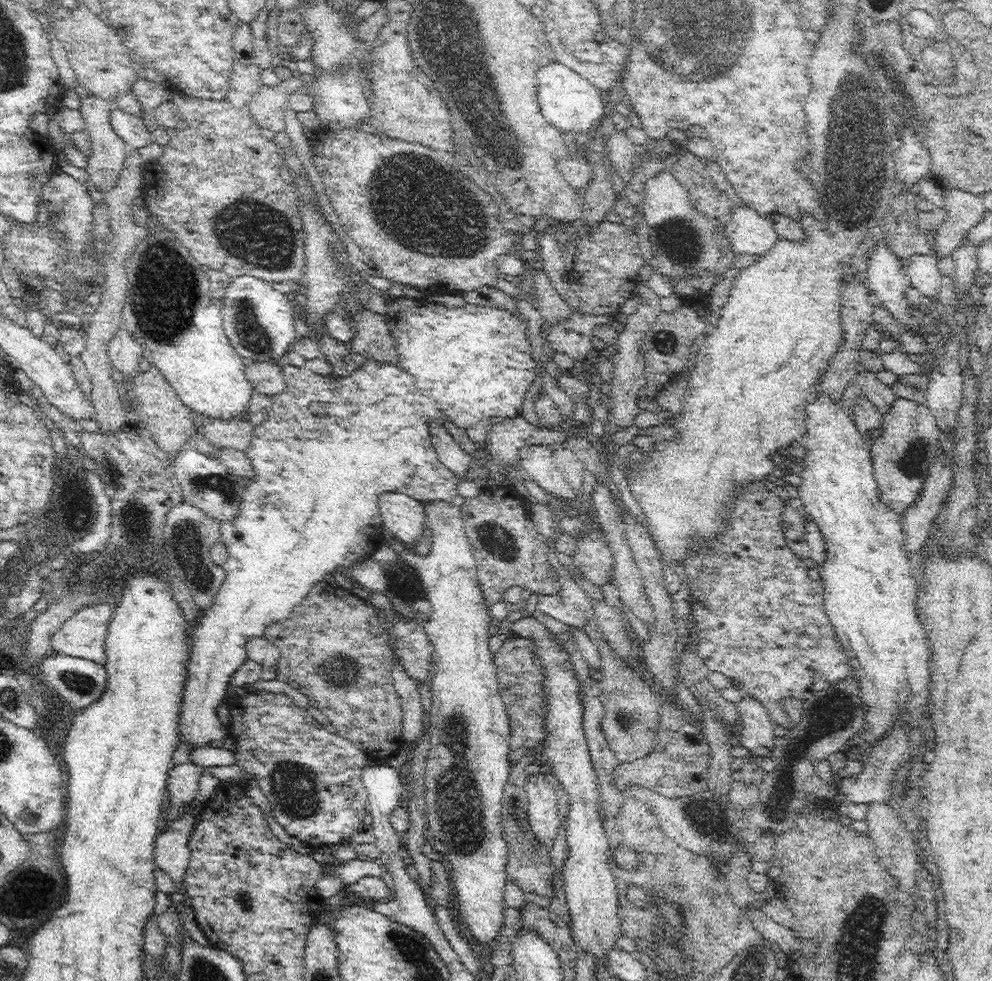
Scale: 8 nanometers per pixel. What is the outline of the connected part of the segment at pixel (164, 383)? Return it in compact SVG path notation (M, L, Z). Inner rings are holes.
M152 362L148 364L148 368L144 372L138 373L138 376L134 378L128 402L138 412L138 418L131 426L147 428L154 435L160 449L166 450L170 455L174 456L178 450L185 447L185 441L192 434L192 431L196 430L191 410L180 402L172 385Z

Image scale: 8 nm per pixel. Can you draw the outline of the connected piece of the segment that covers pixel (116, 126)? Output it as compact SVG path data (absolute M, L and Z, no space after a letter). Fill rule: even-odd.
M114 104L111 105L109 116L113 132L116 133L116 136L119 136L123 142L127 142L136 149L151 142L151 134L138 118L131 116L128 112L121 110Z

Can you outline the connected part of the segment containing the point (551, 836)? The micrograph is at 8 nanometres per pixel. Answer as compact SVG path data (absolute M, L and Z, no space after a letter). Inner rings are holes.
M543 773L526 783L527 821L533 839L546 849L552 848L559 831L557 798Z

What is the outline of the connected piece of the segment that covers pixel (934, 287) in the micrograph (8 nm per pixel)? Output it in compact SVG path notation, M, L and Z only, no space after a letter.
M915 255L905 263L904 269L909 285L924 294L929 301L940 292L942 274L938 269L939 260L931 255Z

